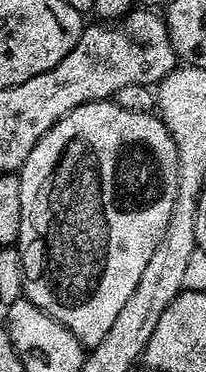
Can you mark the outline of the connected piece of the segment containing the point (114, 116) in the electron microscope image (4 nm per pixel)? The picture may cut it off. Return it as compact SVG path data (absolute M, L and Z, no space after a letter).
M115 101L101 103L83 103L80 107L74 107L67 116L59 119L53 127L47 130L45 137L39 139L39 144L29 153L29 157L23 163L18 172L21 185L21 201L23 202L23 225L28 232L35 234L35 243L39 247L47 247L47 255L39 255L35 263L39 268L34 268L34 278L29 283L29 298L49 317L61 321L73 337L77 337L84 348L98 347L99 342L111 329L113 323L125 309L129 297L137 289L141 281L141 275L145 273L145 267L153 257L155 250L159 248L160 241L167 233L167 226L171 221L171 214L175 209L177 193L179 192L179 150L169 133L169 129L159 118L158 114L137 113L119 106Z

